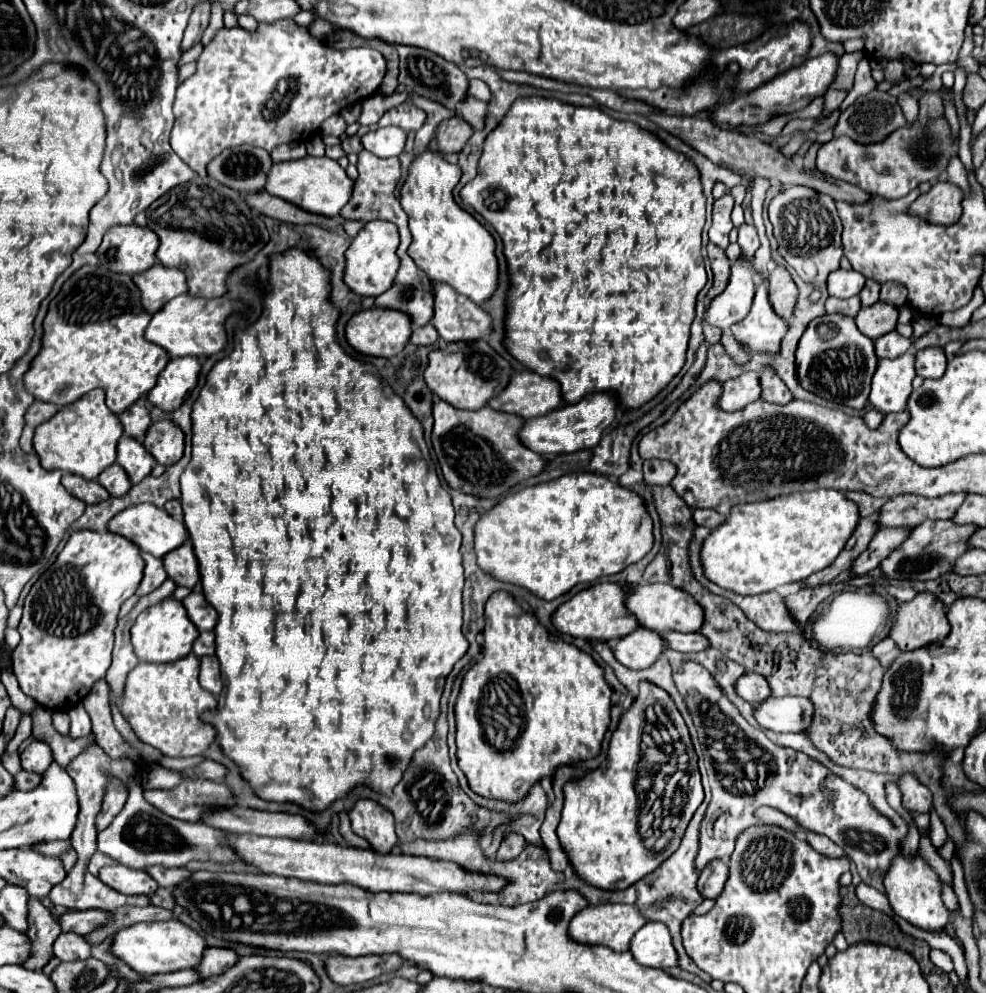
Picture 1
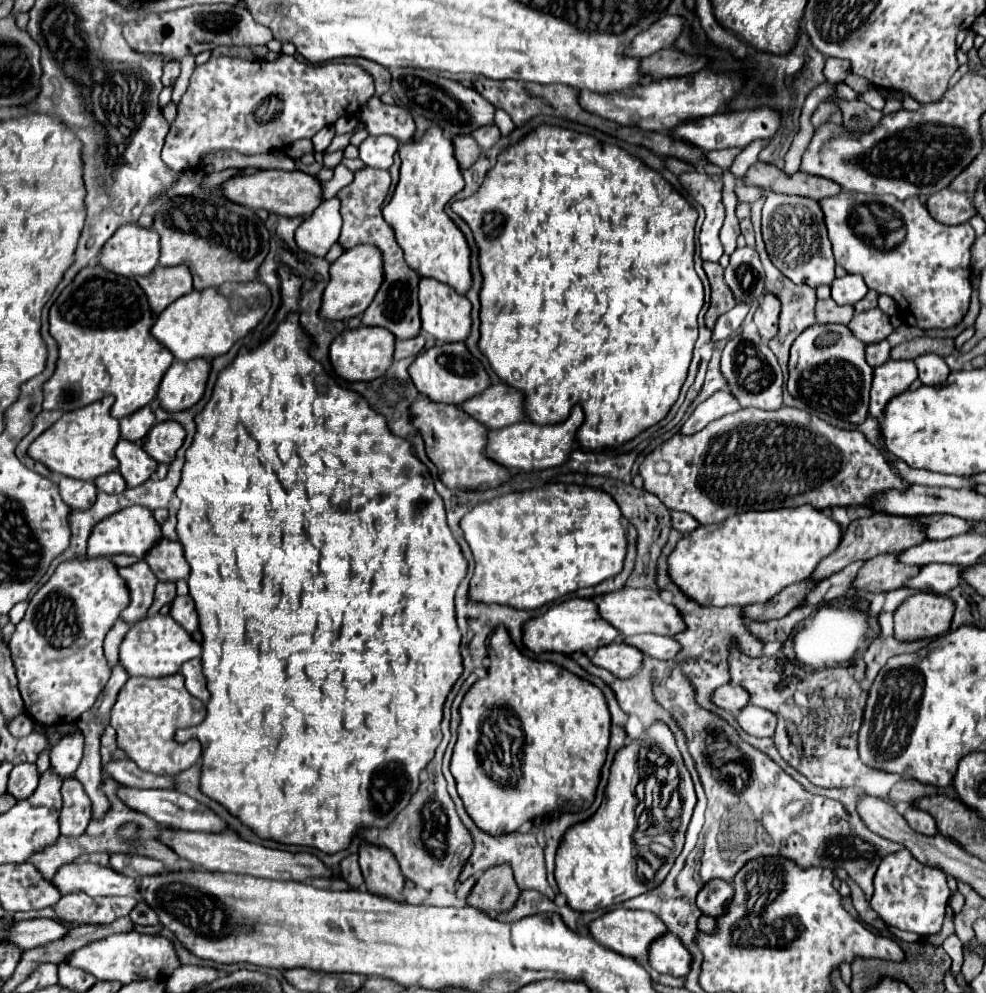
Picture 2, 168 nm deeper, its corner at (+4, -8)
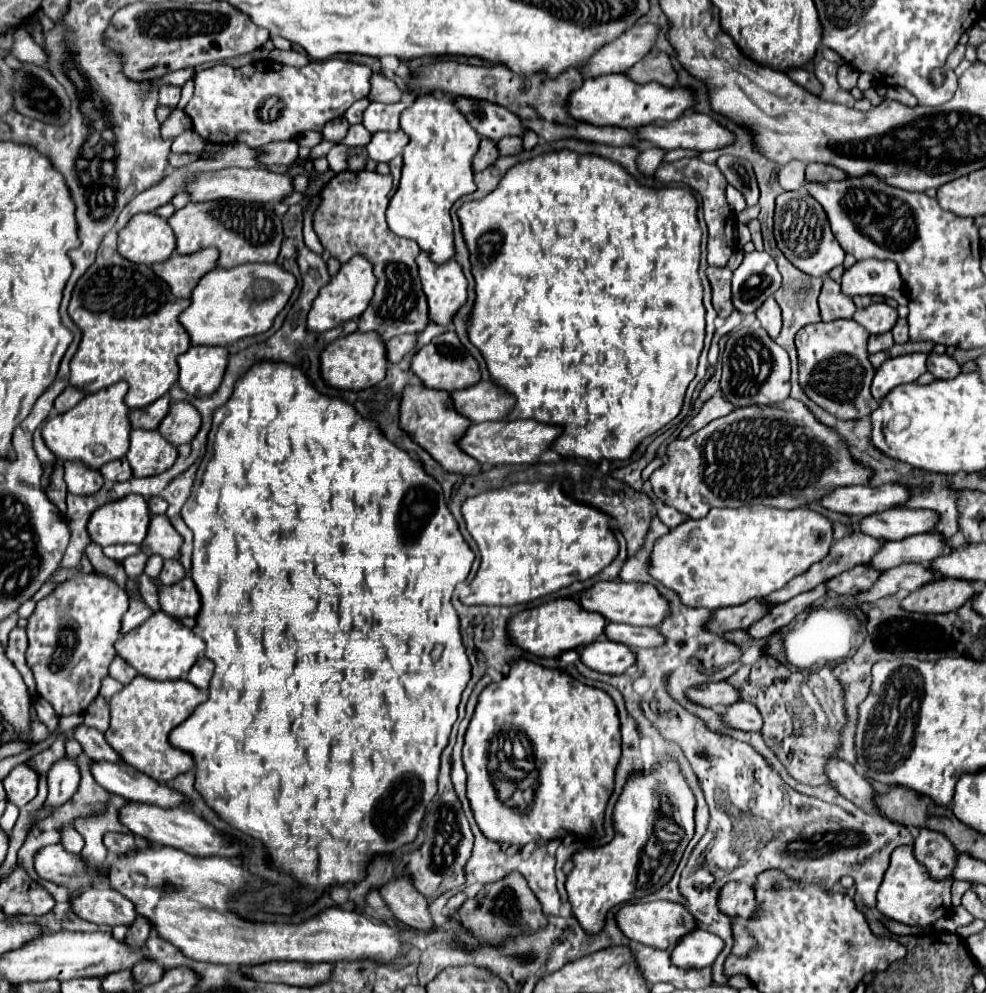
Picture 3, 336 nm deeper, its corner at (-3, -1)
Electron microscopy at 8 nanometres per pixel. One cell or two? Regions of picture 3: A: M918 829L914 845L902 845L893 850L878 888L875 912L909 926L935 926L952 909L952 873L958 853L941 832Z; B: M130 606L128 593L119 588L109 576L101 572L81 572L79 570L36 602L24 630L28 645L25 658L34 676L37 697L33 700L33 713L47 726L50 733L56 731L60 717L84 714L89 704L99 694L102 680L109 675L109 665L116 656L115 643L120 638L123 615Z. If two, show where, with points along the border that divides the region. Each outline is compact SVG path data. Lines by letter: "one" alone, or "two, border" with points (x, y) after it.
A: two, border (914, 845), (915, 858), (931, 874), (937, 878), (951, 876)
B: two, border (37, 696), (42, 697), (59, 717)

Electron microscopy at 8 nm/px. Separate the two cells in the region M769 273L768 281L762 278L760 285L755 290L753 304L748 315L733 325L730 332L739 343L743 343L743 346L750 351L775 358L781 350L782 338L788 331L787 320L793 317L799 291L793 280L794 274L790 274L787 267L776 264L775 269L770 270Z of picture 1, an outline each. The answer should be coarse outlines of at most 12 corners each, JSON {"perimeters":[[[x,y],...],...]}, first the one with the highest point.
{"perimeters":[[[779,264],[769,273],[770,304],[793,317],[799,292],[794,274]],[[767,281],[730,332],[745,348],[775,358],[788,322],[770,304]]]}

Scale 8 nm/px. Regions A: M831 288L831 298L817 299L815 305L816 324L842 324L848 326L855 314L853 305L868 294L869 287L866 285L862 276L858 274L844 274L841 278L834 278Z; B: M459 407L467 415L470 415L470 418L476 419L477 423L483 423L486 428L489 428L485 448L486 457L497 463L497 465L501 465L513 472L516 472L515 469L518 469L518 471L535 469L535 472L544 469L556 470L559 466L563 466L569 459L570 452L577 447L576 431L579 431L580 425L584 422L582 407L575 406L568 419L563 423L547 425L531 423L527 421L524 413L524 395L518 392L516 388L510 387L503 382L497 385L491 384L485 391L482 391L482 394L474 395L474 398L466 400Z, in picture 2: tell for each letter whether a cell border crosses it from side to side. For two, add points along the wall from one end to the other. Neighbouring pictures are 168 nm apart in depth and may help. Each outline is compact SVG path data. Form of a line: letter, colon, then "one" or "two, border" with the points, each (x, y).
A: two, border (830, 298), (837, 304), (849, 303), (852, 305)
B: two, border (526, 420), (516, 421), (506, 426), (489, 430)

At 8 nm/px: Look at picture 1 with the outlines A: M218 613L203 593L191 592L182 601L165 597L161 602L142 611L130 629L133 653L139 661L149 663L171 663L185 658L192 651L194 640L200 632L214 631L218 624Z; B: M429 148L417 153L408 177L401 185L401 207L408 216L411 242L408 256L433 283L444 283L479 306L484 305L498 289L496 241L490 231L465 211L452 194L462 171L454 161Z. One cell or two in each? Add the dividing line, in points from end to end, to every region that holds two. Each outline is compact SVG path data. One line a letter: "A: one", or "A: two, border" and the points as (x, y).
A: two, border (181, 601), (189, 616), (189, 620), (199, 632)
B: one

